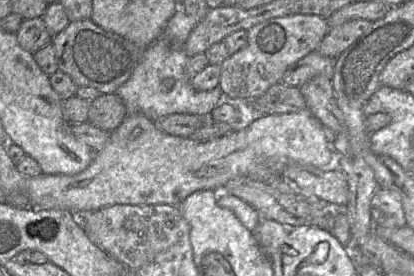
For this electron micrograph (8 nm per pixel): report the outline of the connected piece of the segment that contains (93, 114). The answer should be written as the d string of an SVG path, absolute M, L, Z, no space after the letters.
M117 93L100 94L91 102L87 122L104 131L112 132L126 116L125 105Z

